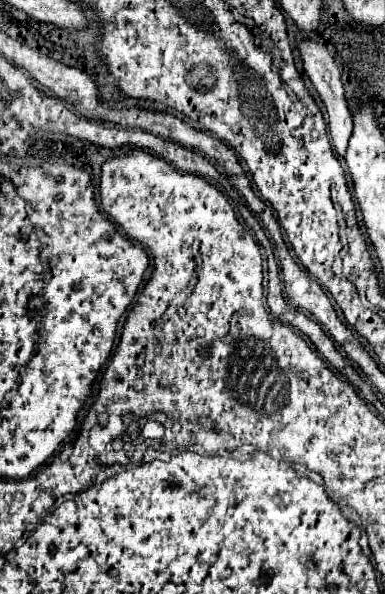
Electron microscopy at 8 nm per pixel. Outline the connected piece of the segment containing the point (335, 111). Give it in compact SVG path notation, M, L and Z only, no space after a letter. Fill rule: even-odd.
M302 41L300 43L300 55L302 55L302 61L304 61L304 69L310 77L310 81L314 83L314 87L318 89L324 105L326 105L326 111L328 111L328 127L330 127L330 137L334 141L334 147L338 151L340 157L346 155L346 147L348 147L348 139L352 135L352 129L354 129L354 123L352 123L352 113L346 105L346 99L344 99L344 87L342 87L342 81L340 81L340 71L334 63L334 59L330 57L330 53L326 51L326 47L322 43L316 43L316 41Z

